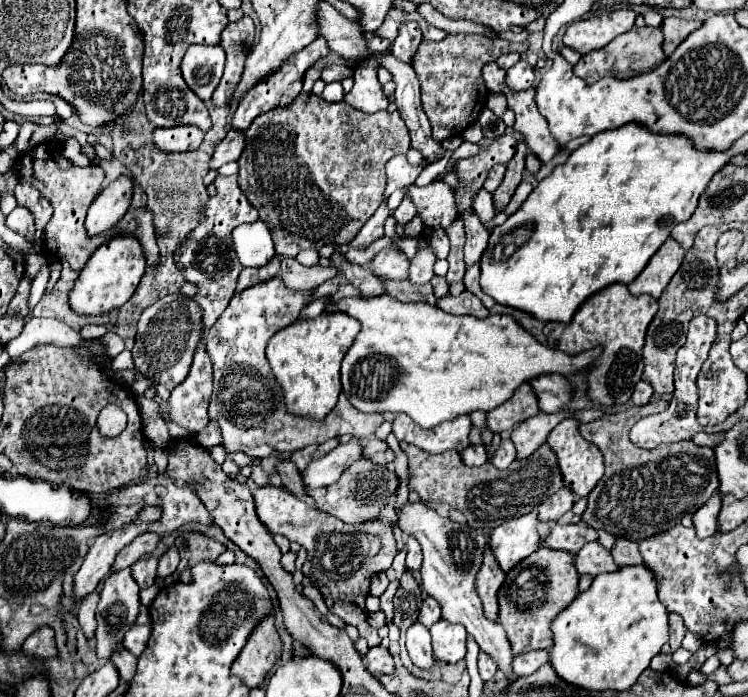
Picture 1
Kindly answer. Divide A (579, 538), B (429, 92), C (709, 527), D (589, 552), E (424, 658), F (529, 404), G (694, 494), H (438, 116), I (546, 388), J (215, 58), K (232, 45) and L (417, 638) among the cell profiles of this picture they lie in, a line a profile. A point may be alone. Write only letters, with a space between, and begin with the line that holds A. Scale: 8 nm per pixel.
A
B H
C
D
E L
F
G
I
J
K

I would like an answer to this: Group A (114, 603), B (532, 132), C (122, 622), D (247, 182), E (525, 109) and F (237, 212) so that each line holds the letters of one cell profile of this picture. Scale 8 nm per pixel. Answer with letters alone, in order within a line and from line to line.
A C
B E
D
F

